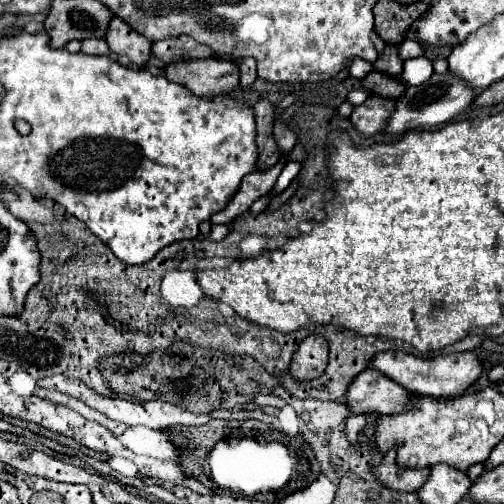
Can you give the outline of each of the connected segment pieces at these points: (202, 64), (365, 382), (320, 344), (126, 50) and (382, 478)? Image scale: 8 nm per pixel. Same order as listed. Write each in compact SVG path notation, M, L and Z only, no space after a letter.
M210 57L208 61L176 61L176 65L166 65L164 75L170 81L186 85L192 93L196 93L200 97L226 93L238 85L238 67L226 59L214 59L214 57Z
M372 369L358 373L344 397L352 415L400 413L410 407L410 393Z
M308 335L300 345L298 351L292 355L290 363L290 377L296 381L316 379L324 373L328 365L328 341L324 335Z
M114 17L108 25L106 43L116 55L126 55L132 63L144 65L150 57L150 45L146 37L138 35L134 29L128 27L128 23L120 21L120 17Z
M394 449L388 451L388 455L372 469L372 475L382 483L388 485L388 489L396 489L396 491L418 491L422 487L422 483L426 481L430 469L400 469L396 467L396 453Z

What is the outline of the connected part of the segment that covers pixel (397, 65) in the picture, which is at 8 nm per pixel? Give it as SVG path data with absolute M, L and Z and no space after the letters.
M388 45L386 51L372 65L374 65L374 71L388 73L390 77L398 77L402 73L402 61L398 57L398 47Z

